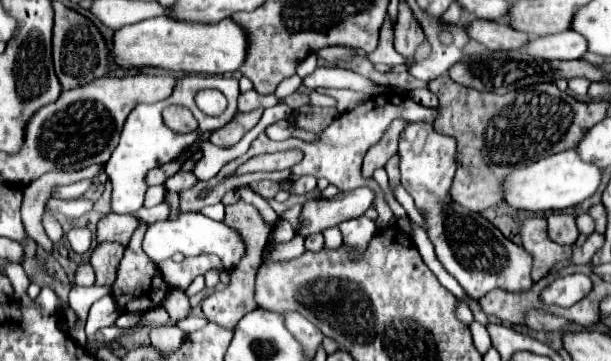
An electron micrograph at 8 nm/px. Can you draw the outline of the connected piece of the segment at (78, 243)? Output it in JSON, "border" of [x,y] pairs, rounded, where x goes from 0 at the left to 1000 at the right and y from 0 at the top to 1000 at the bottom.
{"border":[[[115,634],[108,645],[111,657],[111,673],[118,684],[121,701],[128,706],[137,706],[144,690],[147,690],[147,673],[151,673],[151,645],[144,634]]]}

